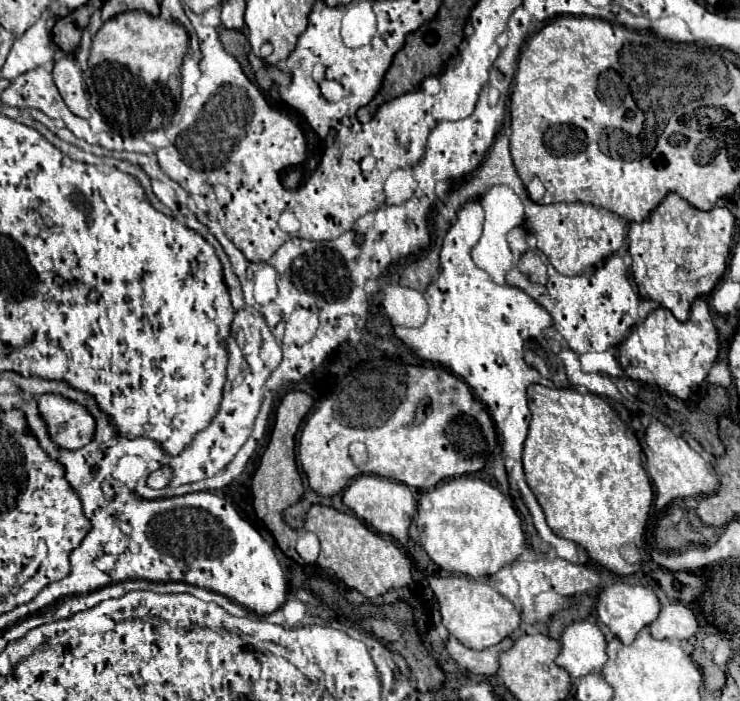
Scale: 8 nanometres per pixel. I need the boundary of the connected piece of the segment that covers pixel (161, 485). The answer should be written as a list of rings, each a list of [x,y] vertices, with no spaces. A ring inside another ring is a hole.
[[[161,467],[161,471],[155,471],[155,473],[151,473],[151,475],[147,477],[147,485],[149,485],[151,489],[165,489],[171,479],[173,479],[171,469]]]

